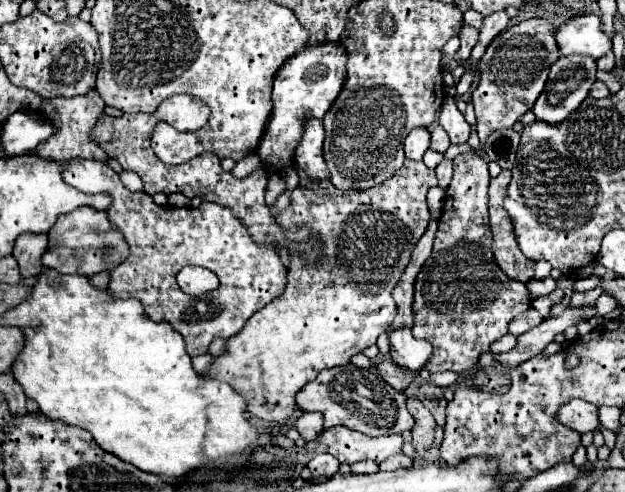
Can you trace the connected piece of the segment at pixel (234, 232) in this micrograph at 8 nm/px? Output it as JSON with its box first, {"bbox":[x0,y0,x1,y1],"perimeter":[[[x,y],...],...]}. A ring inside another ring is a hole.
{"bbox":[64,160,286,356],"perimeter":[[[68,160],[64,162],[64,182],[78,188],[80,192],[96,194],[96,192],[108,192],[112,196],[112,206],[108,208],[108,218],[118,230],[124,234],[128,246],[130,246],[130,256],[126,262],[110,270],[110,286],[108,292],[114,298],[138,298],[144,304],[146,314],[154,322],[168,322],[176,332],[182,334],[186,342],[186,352],[190,356],[206,354],[208,346],[214,338],[230,338],[242,330],[242,326],[248,322],[248,318],[262,310],[268,302],[272,302],[276,296],[280,296],[286,288],[286,268],[276,254],[274,248],[270,246],[260,246],[252,242],[246,226],[234,218],[234,214],[228,208],[222,208],[218,204],[202,202],[198,208],[174,208],[174,206],[158,206],[154,204],[152,196],[146,192],[128,192],[124,184],[120,182],[120,176],[104,162],[98,160]],[[184,266],[202,266],[212,270],[220,286],[204,298],[192,298],[184,294],[176,282],[176,274]]]}

